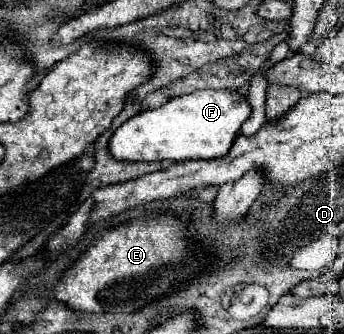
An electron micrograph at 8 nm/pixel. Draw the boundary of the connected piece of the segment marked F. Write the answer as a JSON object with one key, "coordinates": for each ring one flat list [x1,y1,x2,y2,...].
{"coordinates":[[200,90,170,98,166,104,144,110,118,126,108,142,110,156,120,162,186,162,226,156,242,122,250,116,246,96,228,90]]}

